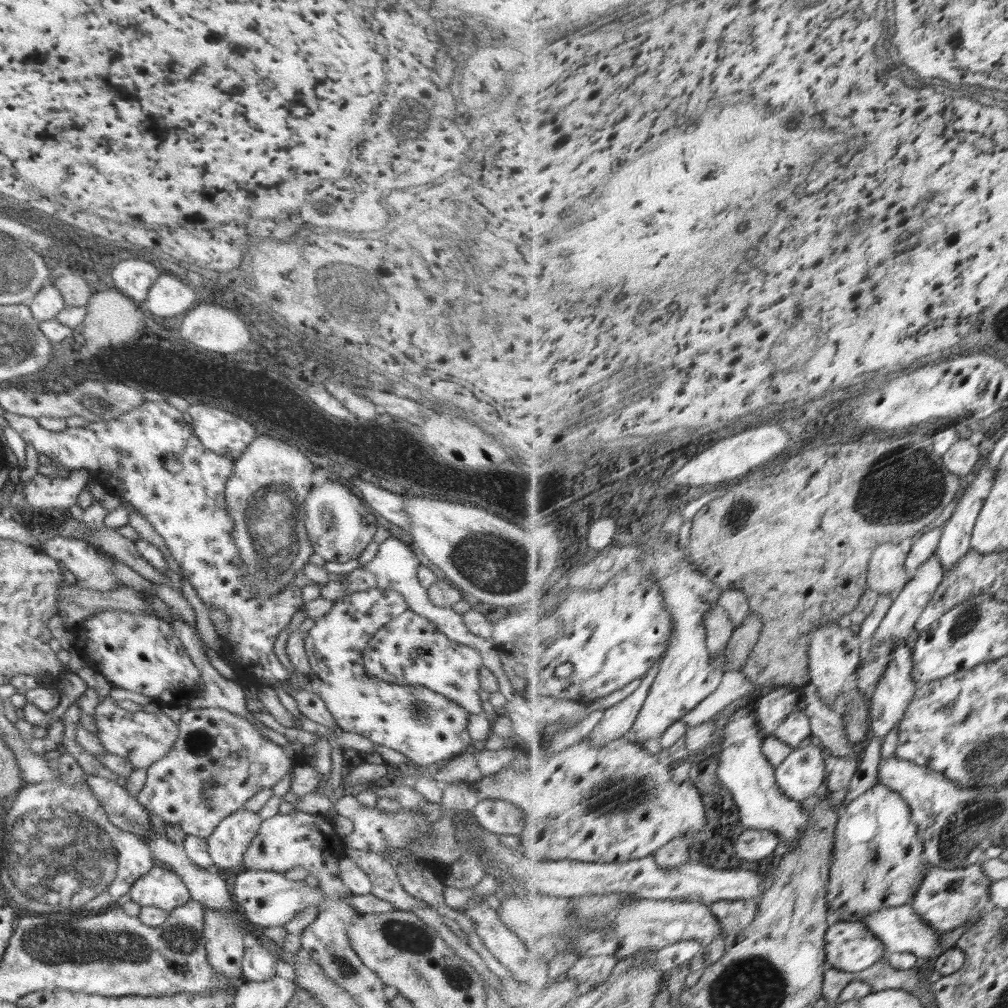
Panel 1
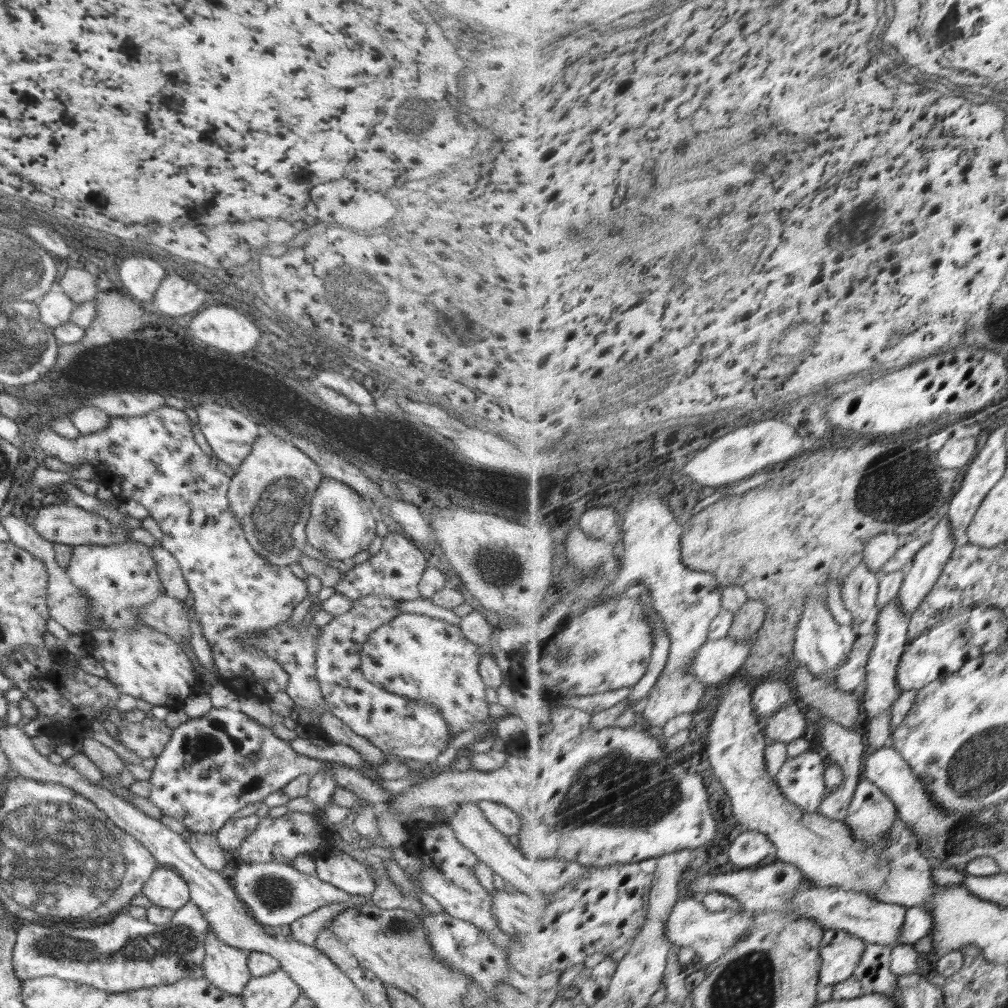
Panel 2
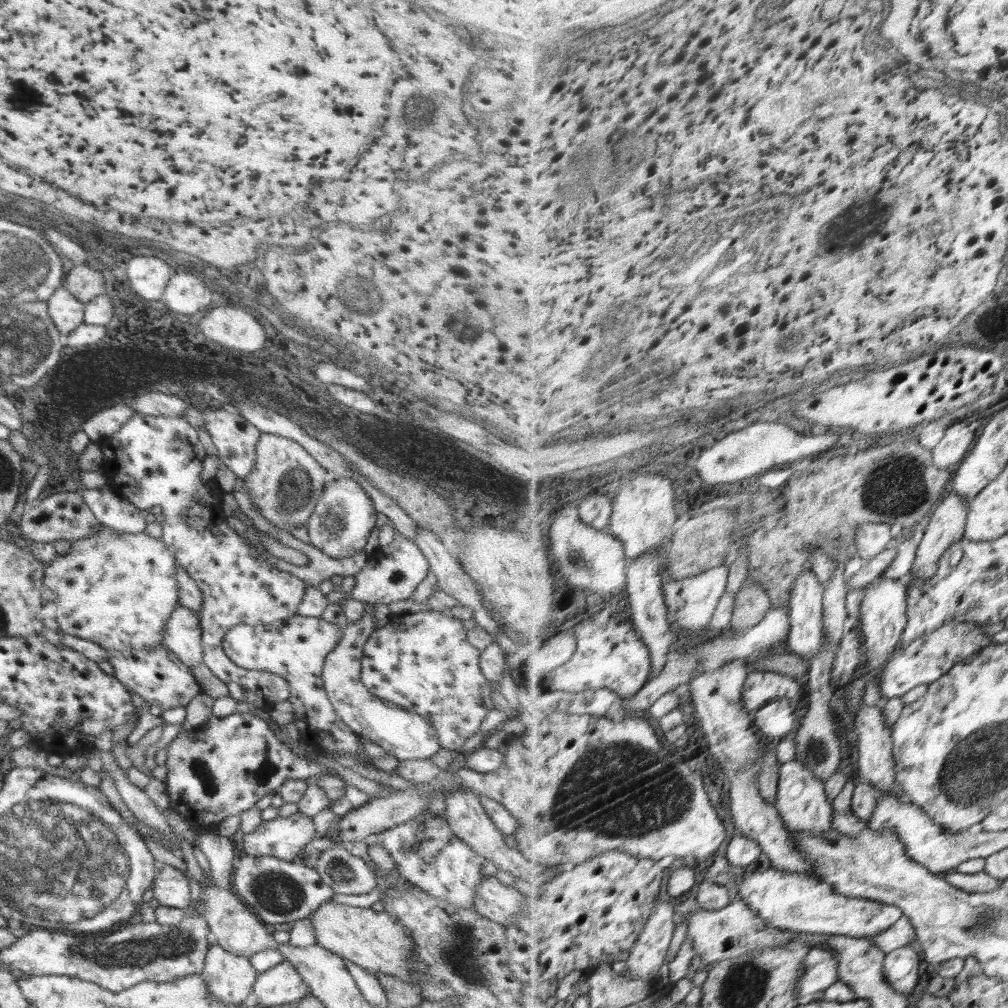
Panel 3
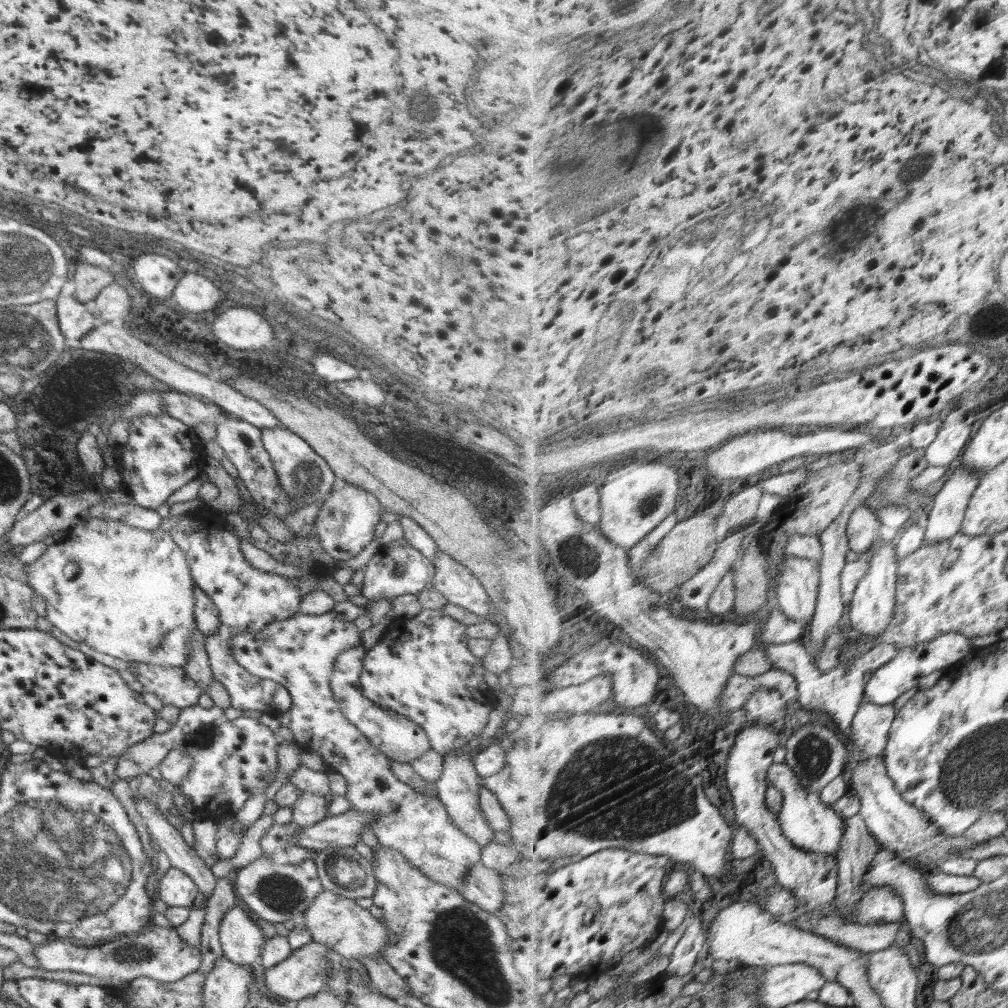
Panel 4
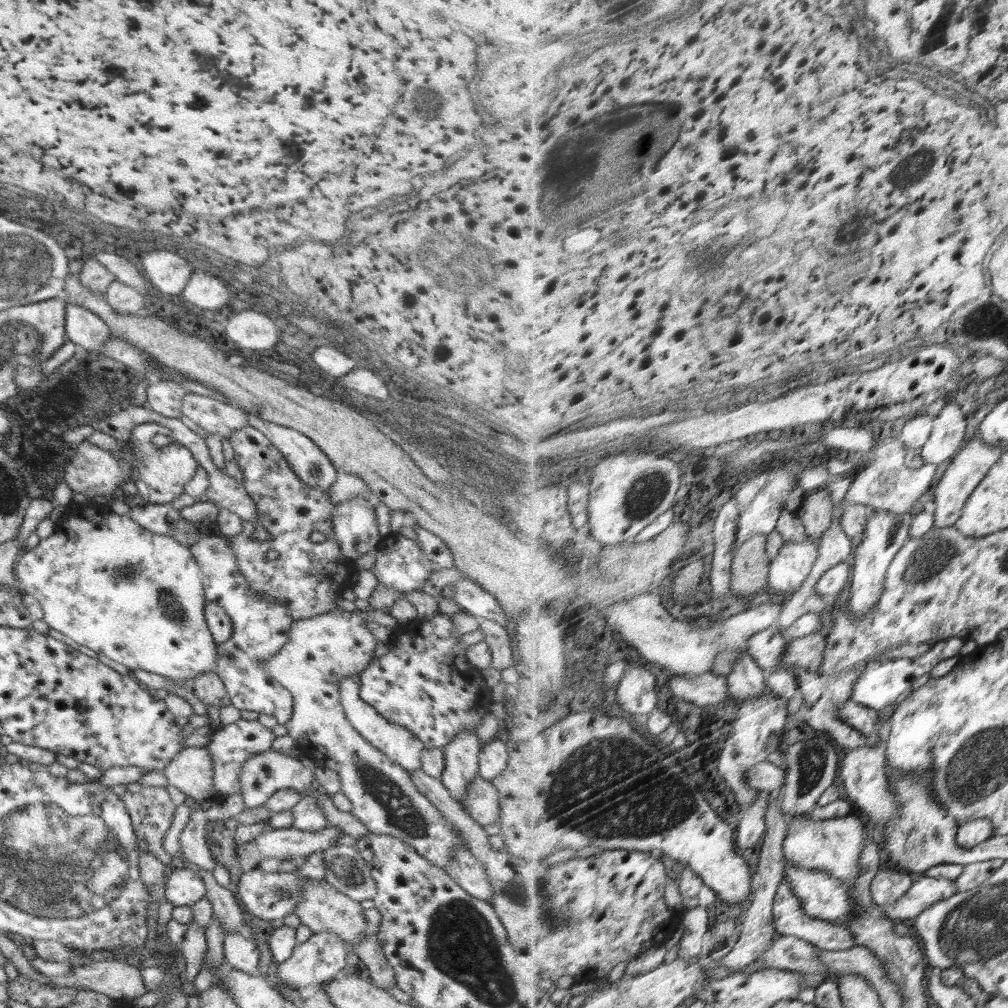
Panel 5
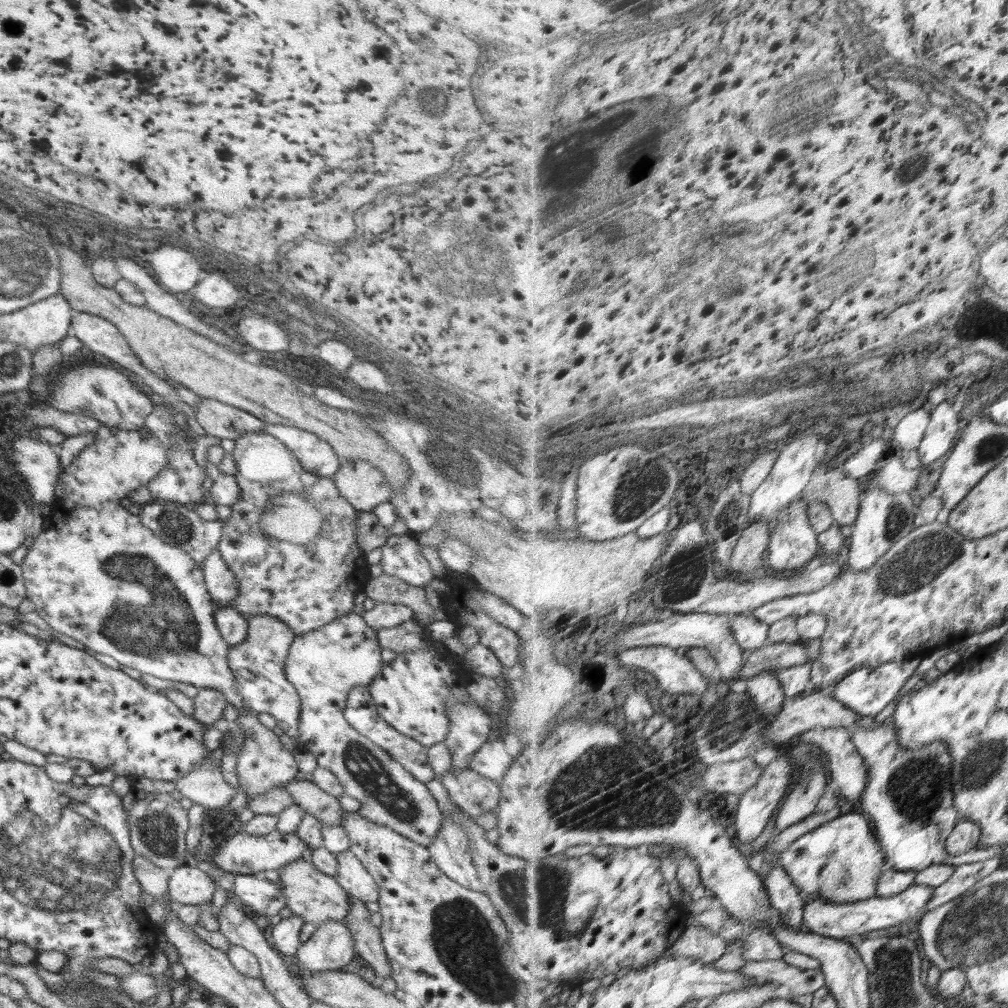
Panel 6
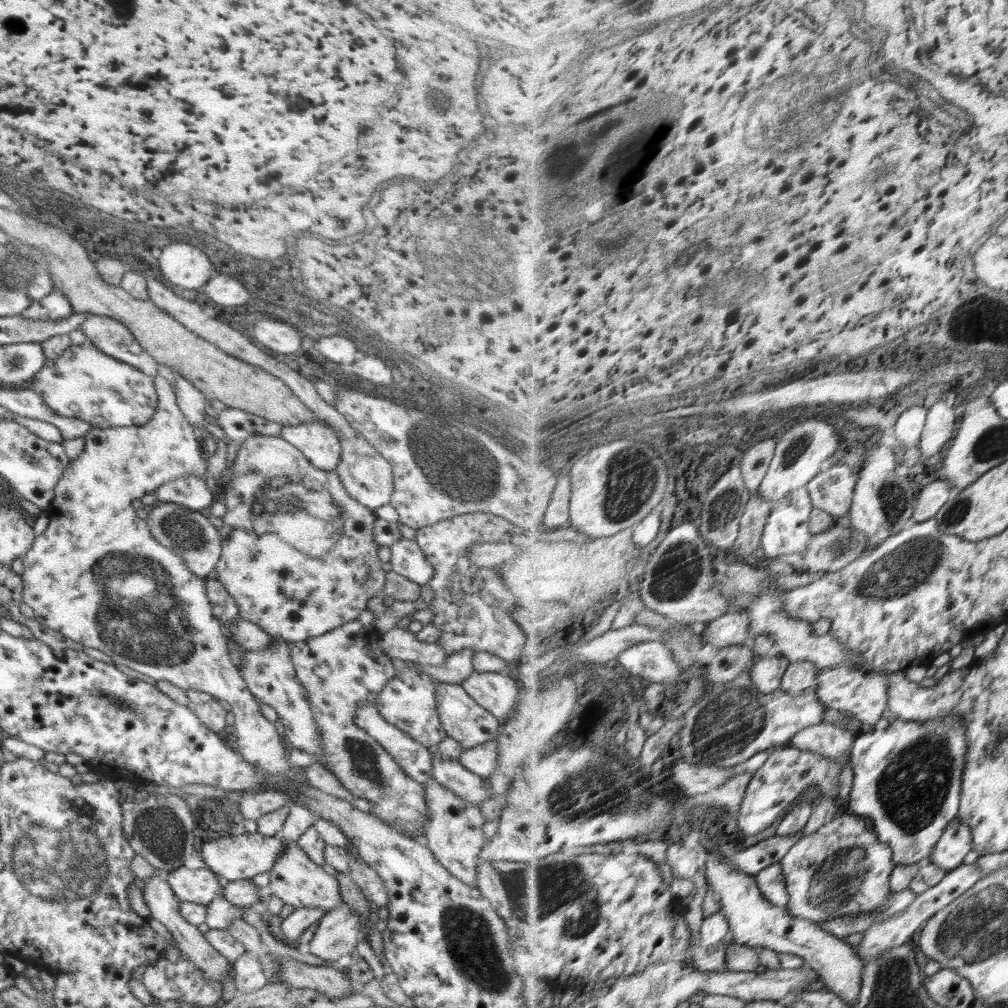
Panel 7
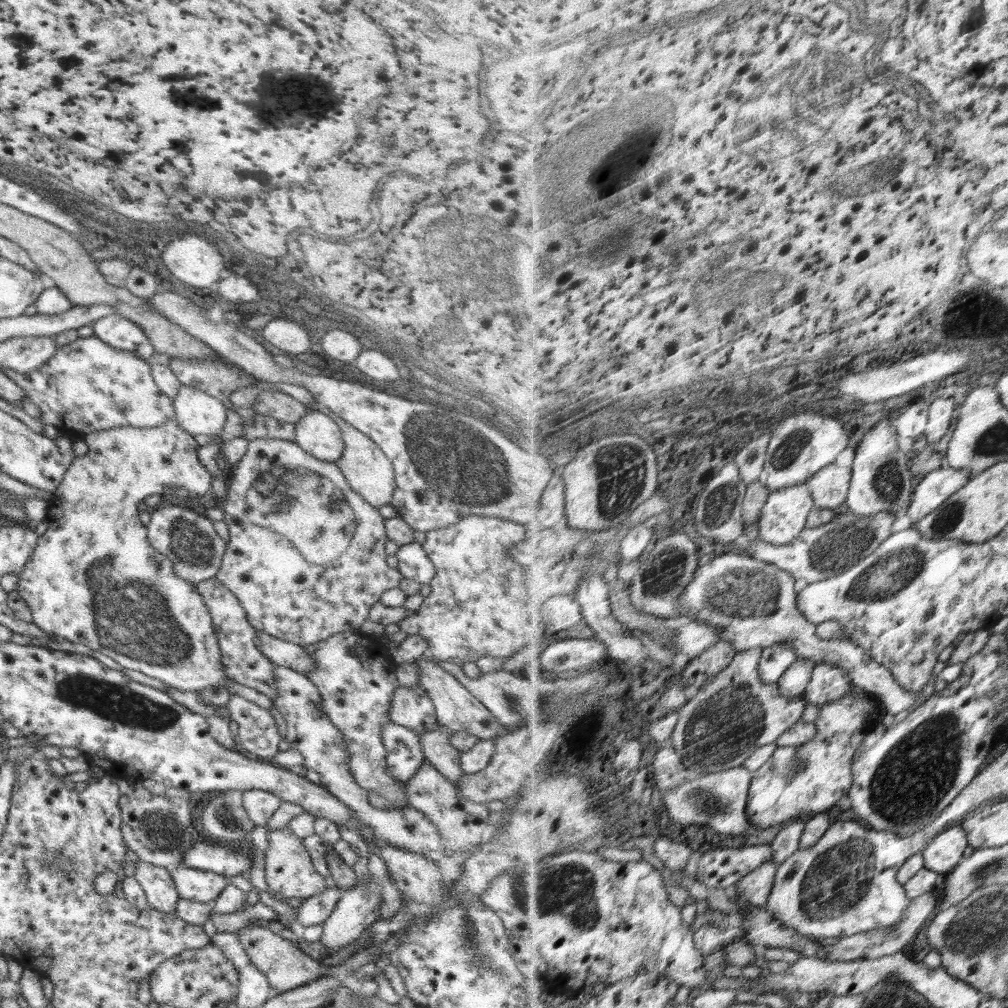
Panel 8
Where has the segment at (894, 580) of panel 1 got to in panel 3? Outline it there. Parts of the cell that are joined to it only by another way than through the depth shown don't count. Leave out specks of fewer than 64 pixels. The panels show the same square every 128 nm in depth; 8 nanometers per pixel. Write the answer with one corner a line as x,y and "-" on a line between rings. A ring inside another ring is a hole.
868,524
862,526
858,532
858,552
863,560
872,560
888,550
892,542
899,541
898,530
886,524

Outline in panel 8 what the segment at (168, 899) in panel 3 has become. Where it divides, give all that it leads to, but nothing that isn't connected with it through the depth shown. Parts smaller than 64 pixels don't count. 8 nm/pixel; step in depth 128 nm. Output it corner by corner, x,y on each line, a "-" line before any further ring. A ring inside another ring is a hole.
178,867
169,873
175,888
184,900
195,900
209,906
226,888
229,879
211,871

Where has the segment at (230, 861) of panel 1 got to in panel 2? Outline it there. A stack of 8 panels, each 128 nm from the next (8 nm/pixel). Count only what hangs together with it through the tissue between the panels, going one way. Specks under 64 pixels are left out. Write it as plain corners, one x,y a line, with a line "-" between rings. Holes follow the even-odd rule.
256,815
244,816
236,820
229,820
220,830
216,831
216,840
223,852
238,858
239,846
246,836
250,836
258,826
259,818

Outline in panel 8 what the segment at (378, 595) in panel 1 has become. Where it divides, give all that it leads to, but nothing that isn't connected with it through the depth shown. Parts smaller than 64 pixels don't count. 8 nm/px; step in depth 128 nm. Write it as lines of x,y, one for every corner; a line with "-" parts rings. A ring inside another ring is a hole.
392,721
381,724
380,733
387,751
387,772
399,782
410,781
425,762
419,737

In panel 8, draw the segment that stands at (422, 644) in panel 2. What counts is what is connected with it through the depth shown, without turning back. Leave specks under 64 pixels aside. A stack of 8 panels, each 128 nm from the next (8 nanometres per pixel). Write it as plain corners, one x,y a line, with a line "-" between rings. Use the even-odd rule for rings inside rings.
419,682
416,688
398,685
390,706
389,720
408,728
419,738
425,733
439,730
434,703

